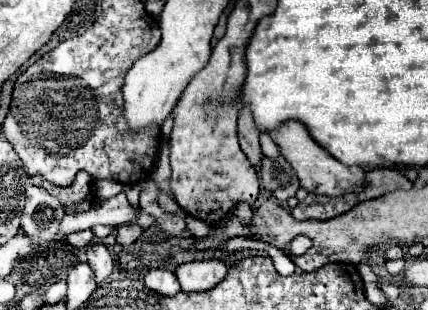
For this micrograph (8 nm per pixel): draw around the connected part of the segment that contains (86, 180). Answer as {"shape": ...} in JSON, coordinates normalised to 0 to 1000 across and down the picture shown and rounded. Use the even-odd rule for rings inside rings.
{"shape":[[[203,555],[180,561],[175,587],[166,600],[152,600],[152,606],[129,600],[129,594],[110,587],[105,574],[96,574],[96,568],[77,568],[72,587],[100,600],[114,626],[129,626],[152,658],[157,690],[199,684],[199,677],[208,677],[208,665],[217,665],[217,645],[222,645],[217,587],[222,581]]]}

